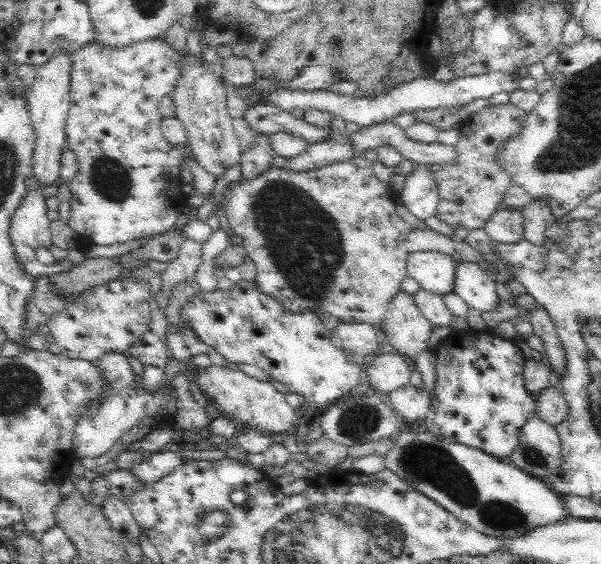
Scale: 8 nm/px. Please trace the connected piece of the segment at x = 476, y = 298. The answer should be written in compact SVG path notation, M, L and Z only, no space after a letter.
M460 261L456 272L454 292L457 292L471 309L480 313L491 313L495 307L501 307L501 298L497 294L495 283L475 264Z

